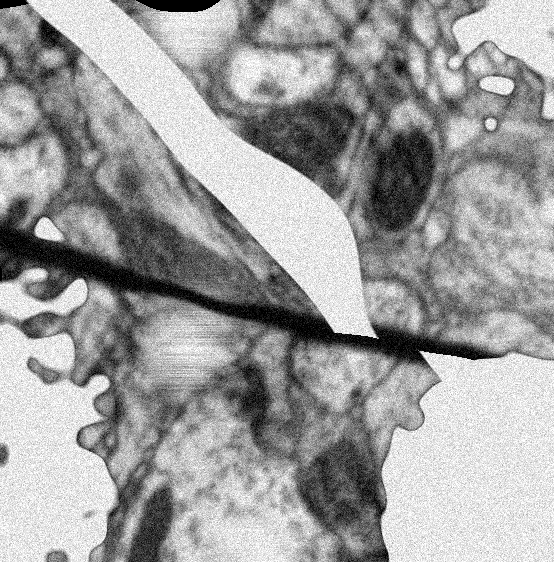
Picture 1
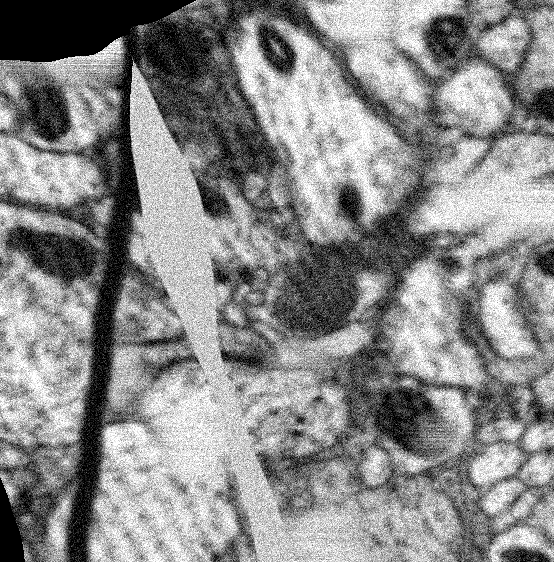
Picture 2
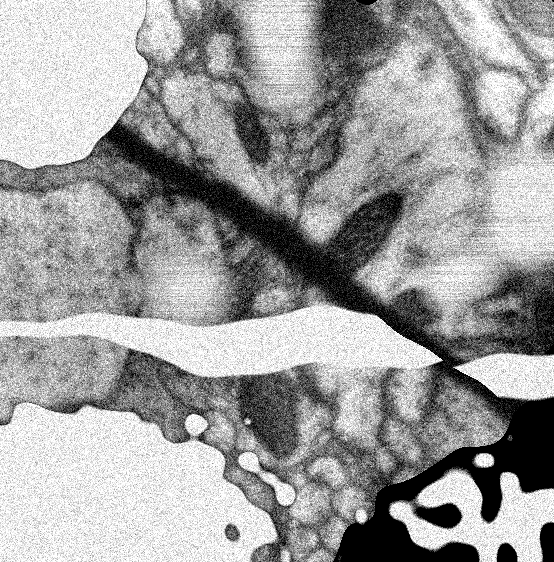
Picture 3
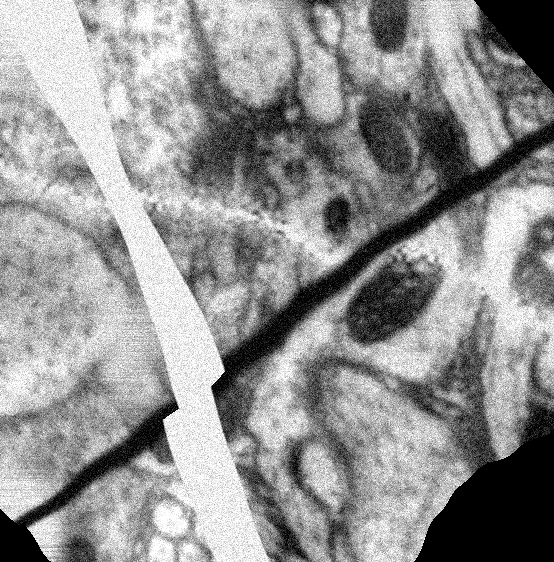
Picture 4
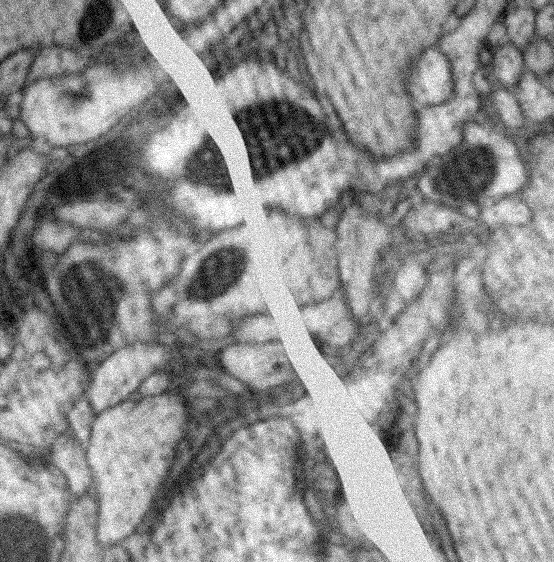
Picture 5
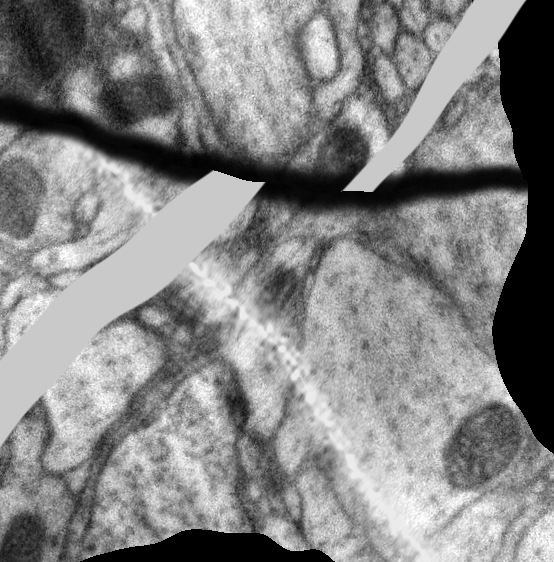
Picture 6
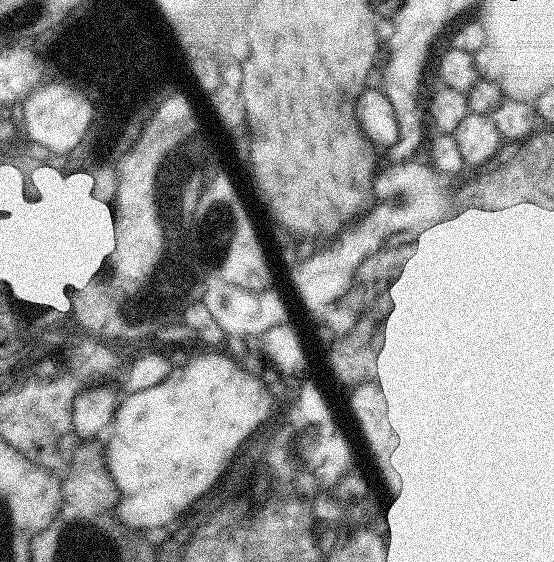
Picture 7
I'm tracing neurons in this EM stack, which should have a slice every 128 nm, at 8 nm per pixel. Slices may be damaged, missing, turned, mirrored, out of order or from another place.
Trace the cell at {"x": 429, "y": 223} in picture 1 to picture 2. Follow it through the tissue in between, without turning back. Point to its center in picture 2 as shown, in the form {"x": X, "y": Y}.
{"x": 375, "y": 468}

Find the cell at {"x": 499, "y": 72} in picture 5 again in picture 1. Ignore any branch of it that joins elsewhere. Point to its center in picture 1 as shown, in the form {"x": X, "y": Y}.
{"x": 422, "y": 22}

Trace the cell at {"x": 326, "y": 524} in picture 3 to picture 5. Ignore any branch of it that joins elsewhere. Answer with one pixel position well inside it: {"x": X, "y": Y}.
{"x": 539, "y": 58}

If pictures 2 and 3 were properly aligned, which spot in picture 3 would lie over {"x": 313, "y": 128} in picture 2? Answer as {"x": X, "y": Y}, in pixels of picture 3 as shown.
{"x": 405, "y": 128}

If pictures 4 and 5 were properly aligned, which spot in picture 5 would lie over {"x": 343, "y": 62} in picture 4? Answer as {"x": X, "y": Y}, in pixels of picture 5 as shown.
{"x": 78, "y": 392}

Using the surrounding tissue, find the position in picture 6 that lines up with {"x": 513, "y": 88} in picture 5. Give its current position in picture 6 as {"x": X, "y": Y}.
{"x": 385, "y": 41}

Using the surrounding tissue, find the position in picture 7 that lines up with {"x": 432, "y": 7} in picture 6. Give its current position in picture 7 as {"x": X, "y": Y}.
{"x": 501, "y": 84}

